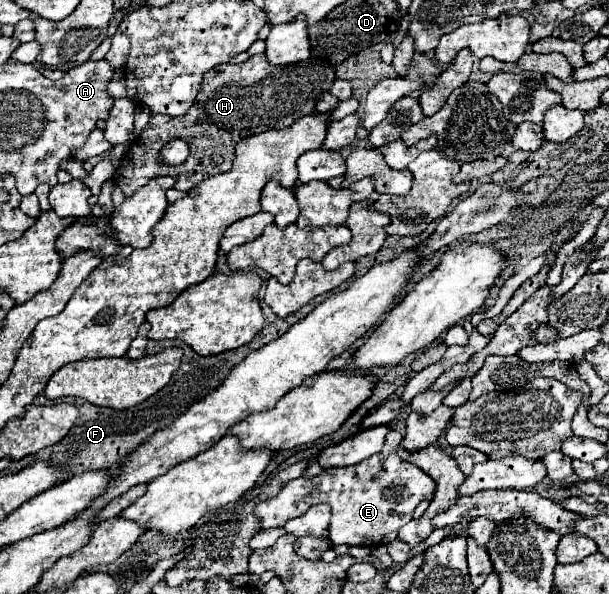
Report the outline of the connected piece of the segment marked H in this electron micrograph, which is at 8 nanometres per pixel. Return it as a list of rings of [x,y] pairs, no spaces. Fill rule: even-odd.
[[[265,54],[251,56],[243,64],[215,66],[203,76],[195,104],[185,116],[151,116],[149,124],[123,154],[113,182],[129,198],[155,176],[173,176],[177,178],[173,188],[187,192],[205,178],[229,170],[235,158],[235,146],[241,138],[273,128],[289,128],[299,118],[313,114],[317,100],[331,90],[335,78],[335,66],[329,62],[305,60],[293,66],[273,66]],[[169,138],[185,140],[191,150],[185,164],[177,168],[163,168],[161,162],[157,162],[157,154]]]

